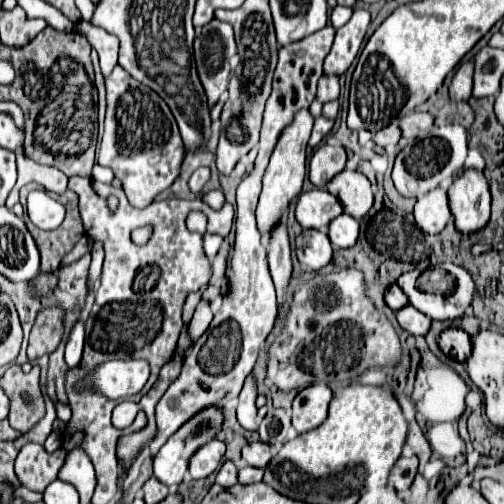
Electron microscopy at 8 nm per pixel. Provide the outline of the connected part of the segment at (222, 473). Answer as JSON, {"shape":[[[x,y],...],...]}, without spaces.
{"shape":[[[225,461],[217,473],[217,483],[221,487],[231,487],[237,483],[237,467],[231,461]]]}

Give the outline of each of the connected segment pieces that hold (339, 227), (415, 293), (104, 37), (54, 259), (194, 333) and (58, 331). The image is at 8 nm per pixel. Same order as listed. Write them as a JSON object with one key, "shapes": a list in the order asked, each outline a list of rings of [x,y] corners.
{"shapes":[[[[339,215],[339,219],[333,219],[329,225],[329,239],[335,251],[349,249],[359,239],[359,221],[351,215]]],[[[453,263],[447,265],[447,269],[457,279],[457,291],[449,297],[423,293],[417,287],[417,277],[421,275],[421,271],[417,271],[417,269],[409,271],[407,275],[401,275],[397,279],[397,285],[407,293],[409,303],[435,321],[453,321],[453,319],[461,319],[461,317],[469,315],[473,309],[473,299],[477,295],[475,281],[467,269],[453,265]]],[[[83,23],[79,25],[79,33],[83,37],[87,37],[87,41],[91,43],[91,47],[99,53],[99,63],[101,63],[101,73],[103,77],[109,77],[113,67],[117,65],[117,57],[119,57],[119,39],[115,35],[109,35],[107,31],[103,31],[101,27],[95,27],[91,23]]],[[[36,184],[25,186],[20,191],[20,203],[24,208],[24,222],[27,229],[31,231],[33,239],[39,245],[41,251],[41,271],[57,271],[61,259],[65,257],[65,253],[69,253],[73,249],[73,245],[83,237],[83,223],[81,223],[81,215],[79,215],[78,196],[74,192],[65,192],[60,196],[60,202],[67,207],[67,217],[65,221],[53,229],[53,231],[41,231],[31,223],[26,212],[27,195],[36,188]]],[[[201,301],[197,307],[195,307],[195,313],[193,313],[193,319],[189,323],[189,333],[193,337],[193,341],[199,339],[199,335],[203,335],[207,331],[211,323],[211,309],[209,309],[209,303]]],[[[47,307],[37,313],[29,337],[29,349],[27,349],[29,359],[39,359],[47,353],[53,353],[59,347],[65,329],[63,319],[65,311],[61,307]]]]}

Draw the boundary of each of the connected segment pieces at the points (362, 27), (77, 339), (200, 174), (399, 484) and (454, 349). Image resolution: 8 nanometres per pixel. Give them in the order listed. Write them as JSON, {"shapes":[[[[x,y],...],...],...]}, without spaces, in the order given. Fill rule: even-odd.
{"shapes":[[[[355,9],[349,23],[343,25],[341,29],[337,29],[335,43],[325,59],[325,67],[323,67],[325,75],[341,75],[349,69],[349,65],[355,61],[357,53],[363,47],[363,39],[365,39],[369,21],[371,21],[369,11]]],[[[82,320],[73,327],[65,347],[65,361],[70,368],[78,367],[85,345],[85,327]]],[[[199,167],[193,175],[191,175],[191,179],[189,179],[189,187],[191,187],[191,191],[193,193],[201,193],[201,189],[205,187],[205,183],[211,179],[211,169],[209,167]]],[[[415,455],[399,457],[395,467],[391,469],[389,481],[399,493],[405,493],[405,491],[409,491],[413,479],[415,479],[415,473],[417,473],[417,457]]],[[[447,329],[441,333],[439,337],[439,347],[445,355],[449,355],[451,359],[459,361],[459,363],[465,363],[469,357],[471,357],[471,337],[461,331],[461,329]]]]}

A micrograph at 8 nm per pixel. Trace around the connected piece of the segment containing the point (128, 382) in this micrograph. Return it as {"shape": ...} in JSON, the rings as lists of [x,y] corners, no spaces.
{"shape":[[[137,359],[107,361],[95,369],[87,385],[95,385],[109,399],[123,399],[139,393],[149,377],[149,365]]]}

